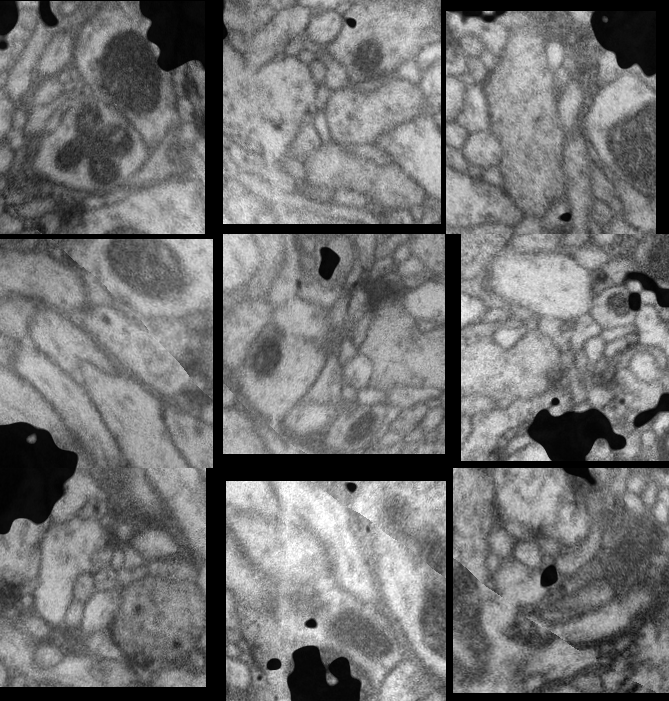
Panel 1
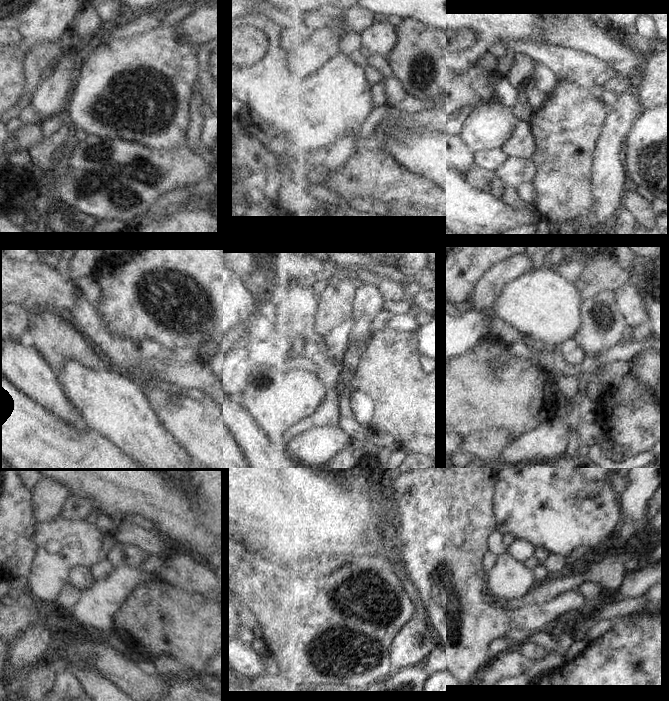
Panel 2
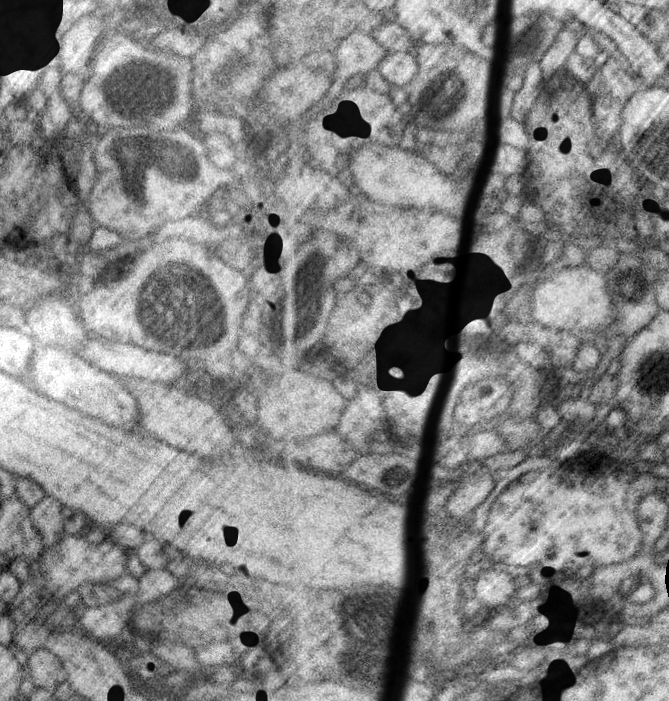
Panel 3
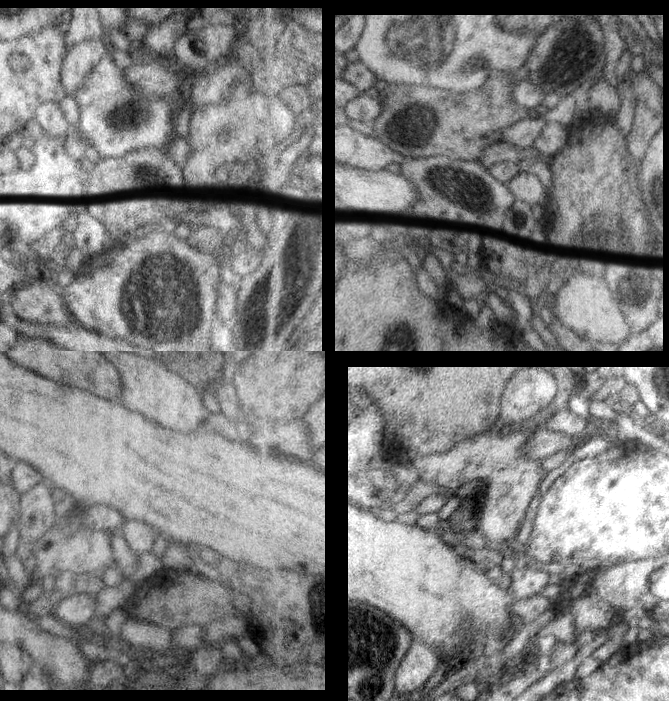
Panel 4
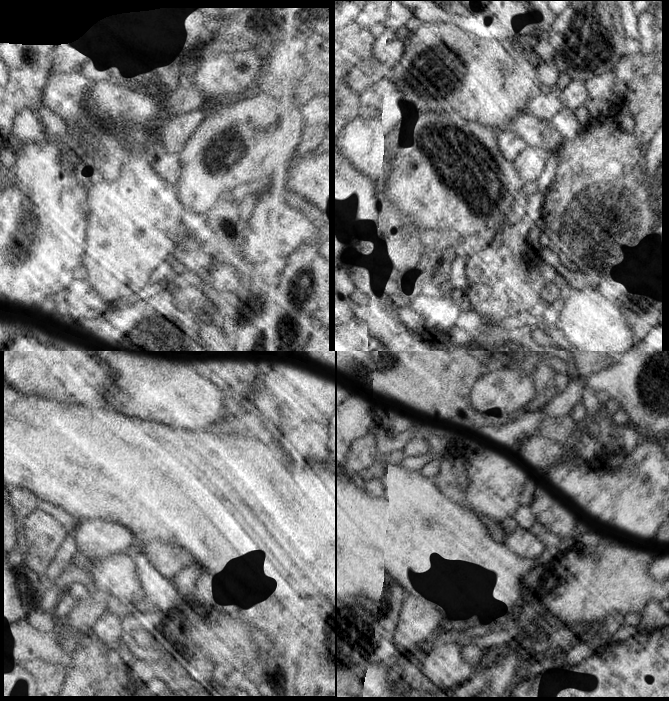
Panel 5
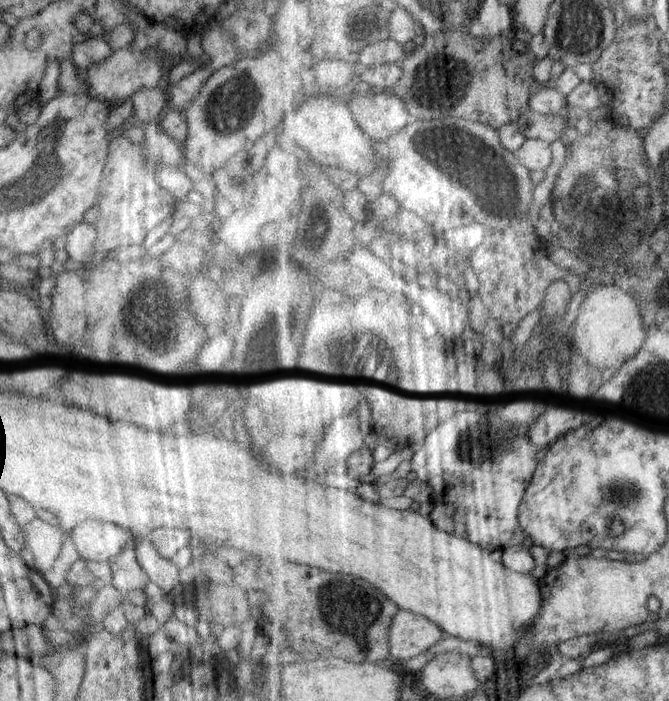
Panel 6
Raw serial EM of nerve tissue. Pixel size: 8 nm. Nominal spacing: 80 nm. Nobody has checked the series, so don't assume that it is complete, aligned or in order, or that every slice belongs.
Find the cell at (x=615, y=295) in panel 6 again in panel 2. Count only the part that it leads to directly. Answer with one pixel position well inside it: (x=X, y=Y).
(x=542, y=305)

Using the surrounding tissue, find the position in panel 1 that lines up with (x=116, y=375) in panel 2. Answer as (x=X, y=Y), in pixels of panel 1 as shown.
(x=125, y=375)

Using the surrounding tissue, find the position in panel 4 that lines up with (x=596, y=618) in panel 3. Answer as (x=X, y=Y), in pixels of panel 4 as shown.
(x=625, y=609)

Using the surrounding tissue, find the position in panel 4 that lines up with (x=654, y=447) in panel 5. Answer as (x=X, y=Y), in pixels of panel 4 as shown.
(x=668, y=434)

